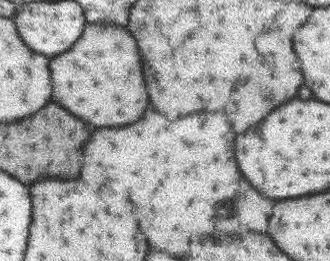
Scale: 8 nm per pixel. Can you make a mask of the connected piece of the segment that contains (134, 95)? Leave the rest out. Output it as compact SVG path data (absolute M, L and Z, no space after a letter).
M108 21L101 23L86 23L77 39L67 49L67 53L59 54L49 58L49 71L51 71L51 85L53 93L51 99L60 107L67 109L71 115L75 115L82 121L91 123L94 127L119 127L119 125L129 125L135 123L147 103L147 93L145 93L145 83L143 83L143 73L141 73L141 61L139 61L139 51L135 47L133 37Z

